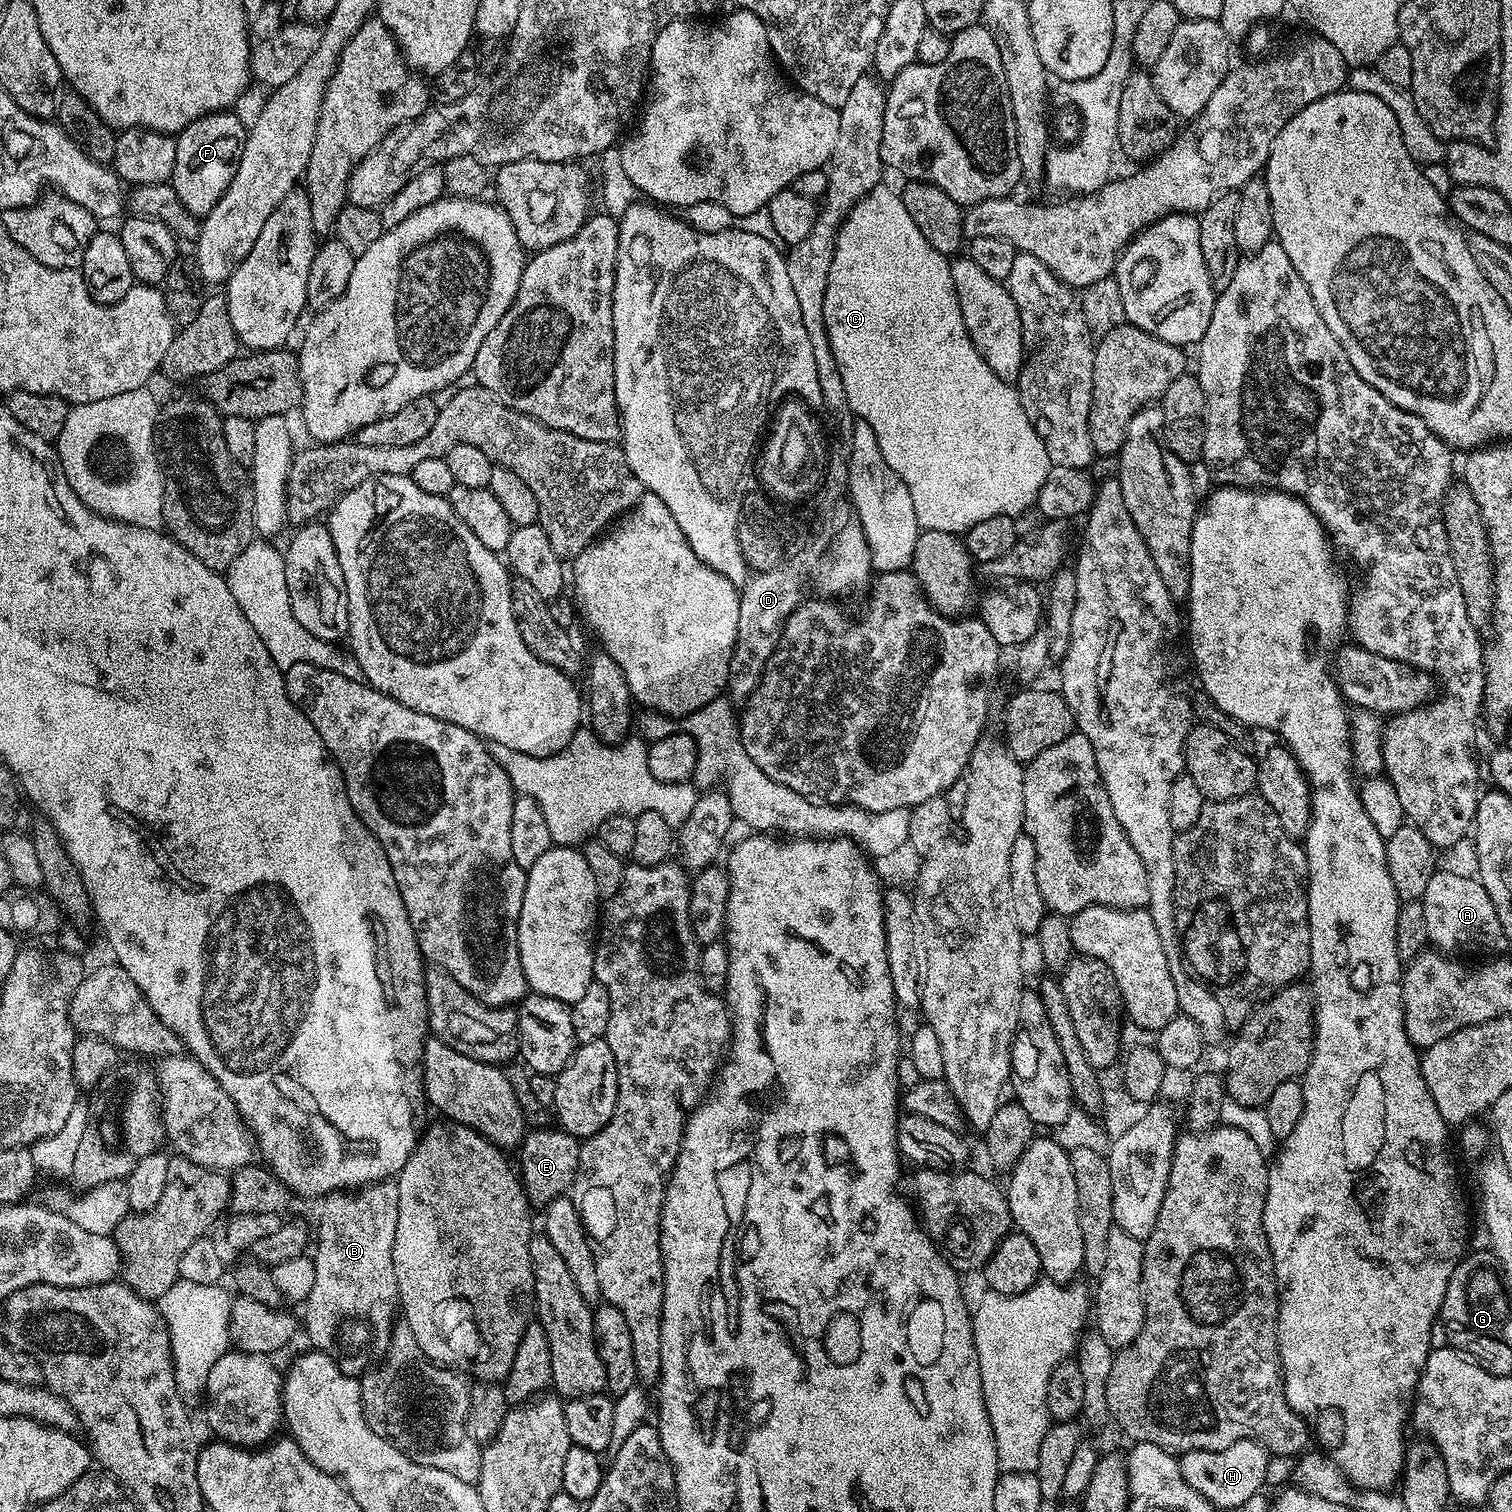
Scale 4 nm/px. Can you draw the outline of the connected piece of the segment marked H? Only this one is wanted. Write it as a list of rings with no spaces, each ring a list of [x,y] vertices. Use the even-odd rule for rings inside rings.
[[[1239,1440],[1226,1450],[1194,1450],[1179,1457],[1182,1478],[1206,1498],[1213,1509],[1231,1510],[1254,1498],[1265,1487],[1266,1466],[1270,1453],[1258,1440]],[[1261,1488],[1261,1489],[1260,1489]]]

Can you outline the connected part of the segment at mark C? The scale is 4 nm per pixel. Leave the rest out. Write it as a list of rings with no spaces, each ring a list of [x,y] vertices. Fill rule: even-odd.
[[[880,183],[863,196],[852,207],[838,230],[834,260],[830,262],[824,295],[824,325],[834,358],[838,362],[838,370],[842,374],[842,386],[846,386],[846,402],[850,402],[852,415],[857,420],[866,421],[870,430],[874,430],[874,438],[878,440],[882,458],[886,458],[886,466],[890,466],[890,470],[894,470],[894,474],[898,474],[898,478],[906,482],[906,490],[910,490],[910,498],[914,502],[914,514],[918,514],[918,522],[923,531],[942,530],[966,534],[971,528],[978,526],[978,522],[986,522],[986,518],[1016,518],[1019,517],[1019,512],[1035,505],[1038,490],[1042,490],[1042,482],[1046,482],[1046,474],[1052,469],[1052,459],[1046,454],[1046,446],[1042,438],[1038,438],[1030,418],[1026,418],[1026,410],[1022,410],[1019,391],[1011,383],[1000,380],[998,374],[994,374],[994,370],[990,370],[990,366],[986,366],[986,362],[978,354],[962,318],[949,257],[934,250],[934,246],[930,246],[926,238],[922,238],[922,230],[914,226],[914,218],[910,218],[910,210],[906,210],[900,192],[887,188],[887,183]]]

